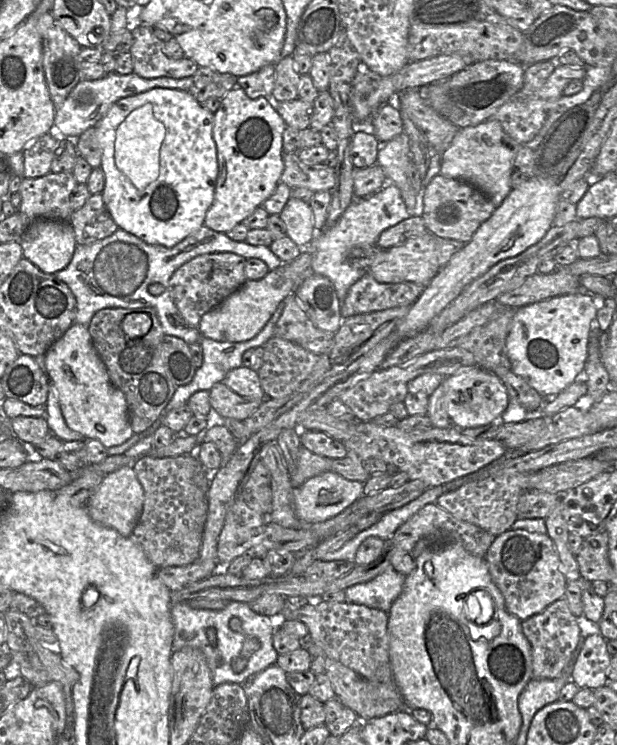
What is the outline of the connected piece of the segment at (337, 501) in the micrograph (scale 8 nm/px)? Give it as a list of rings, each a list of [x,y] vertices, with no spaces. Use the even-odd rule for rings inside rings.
[[[326,471],[293,488],[293,507],[303,523],[329,520],[363,495],[364,483]]]

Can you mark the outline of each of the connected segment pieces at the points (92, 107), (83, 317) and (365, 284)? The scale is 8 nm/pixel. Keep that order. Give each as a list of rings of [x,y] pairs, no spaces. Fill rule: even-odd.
[[[134,72],[128,75],[107,74],[106,77],[93,81],[80,81],[70,92],[65,101],[56,108],[54,125],[67,136],[79,137],[90,127],[94,127],[106,115],[110,107],[118,100],[147,92],[154,88],[168,88],[188,91],[194,85],[192,77],[174,79],[160,77],[145,79]]]
[[[202,225],[173,247],[150,245],[135,235],[118,229],[111,236],[89,245],[77,244],[69,265],[58,271],[55,276],[66,283],[75,295],[77,307],[75,323],[89,327],[96,312],[104,308],[143,308],[155,309],[165,335],[178,334],[173,315],[180,313],[171,294],[170,279],[182,265],[193,258],[216,252],[232,252],[245,259],[263,260],[270,271],[280,267],[283,262],[267,246],[254,246],[246,241],[232,240],[226,233],[216,232]],[[151,284],[163,285],[164,291],[152,295],[148,288]]]
[[[366,272],[354,283],[341,304],[343,318],[411,306],[426,286],[413,282],[380,283]]]

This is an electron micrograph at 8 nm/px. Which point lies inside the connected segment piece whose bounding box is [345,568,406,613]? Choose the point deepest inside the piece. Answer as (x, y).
(379, 593)

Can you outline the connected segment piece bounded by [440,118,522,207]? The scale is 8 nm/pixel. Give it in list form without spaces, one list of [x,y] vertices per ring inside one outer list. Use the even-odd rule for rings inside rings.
[[[492,118],[475,126],[461,127],[458,129],[450,146],[441,154],[440,174],[472,184],[481,190],[498,207],[513,189],[511,185],[512,164],[521,146],[506,134],[500,122]]]

